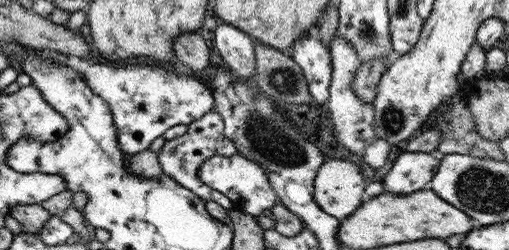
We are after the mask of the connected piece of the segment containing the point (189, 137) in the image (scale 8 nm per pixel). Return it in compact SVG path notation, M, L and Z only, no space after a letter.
M214 110L187 124L188 129L184 134L171 140L164 141L157 152L157 161L160 163L162 174L170 177L180 186L187 188L192 194L198 195L204 202L214 201L226 210L232 208L232 202L220 192L206 186L197 175L198 167L207 158L217 154L218 156L231 157L237 154L236 147L223 133L223 120Z

